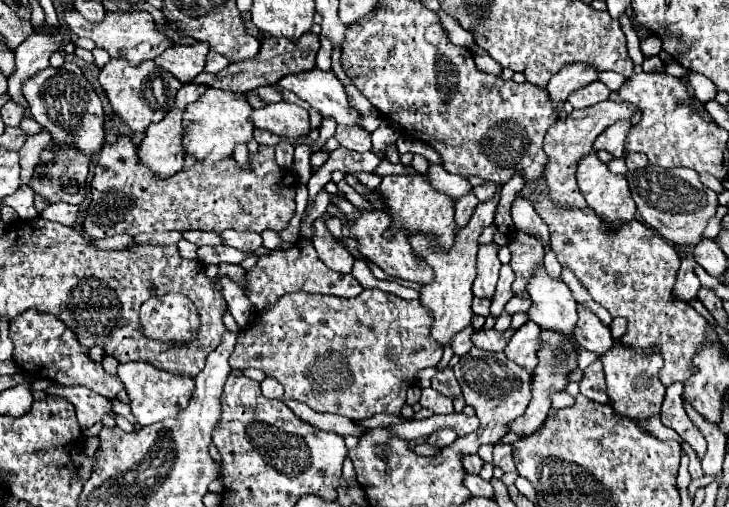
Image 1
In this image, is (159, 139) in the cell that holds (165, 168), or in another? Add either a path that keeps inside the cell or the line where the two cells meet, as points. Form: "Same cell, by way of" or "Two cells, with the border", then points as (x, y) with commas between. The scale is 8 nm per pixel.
Same cell, by way of (164, 154)

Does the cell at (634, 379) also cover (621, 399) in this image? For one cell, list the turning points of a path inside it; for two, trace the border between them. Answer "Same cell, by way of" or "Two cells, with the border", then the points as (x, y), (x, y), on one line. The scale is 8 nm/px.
Same cell, by way of (627, 387)

